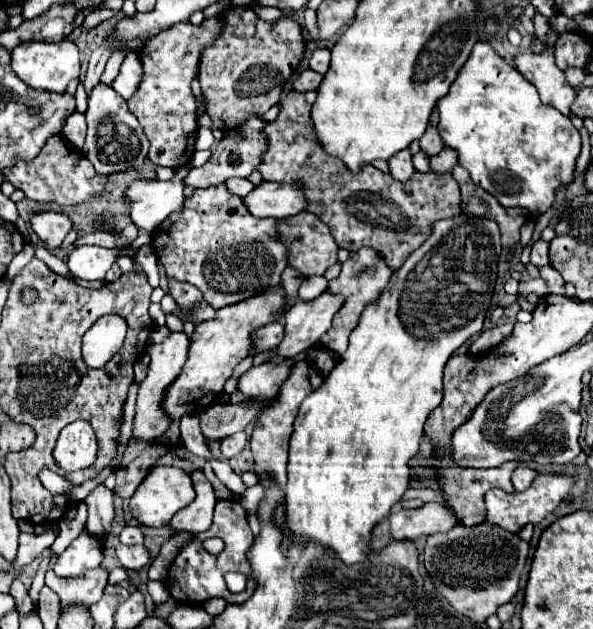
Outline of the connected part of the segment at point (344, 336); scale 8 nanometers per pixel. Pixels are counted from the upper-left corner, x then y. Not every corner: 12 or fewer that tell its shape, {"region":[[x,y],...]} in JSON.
{"region":[[371,249],[343,263],[329,293],[343,297],[321,347],[341,357],[363,309],[393,271]]}

